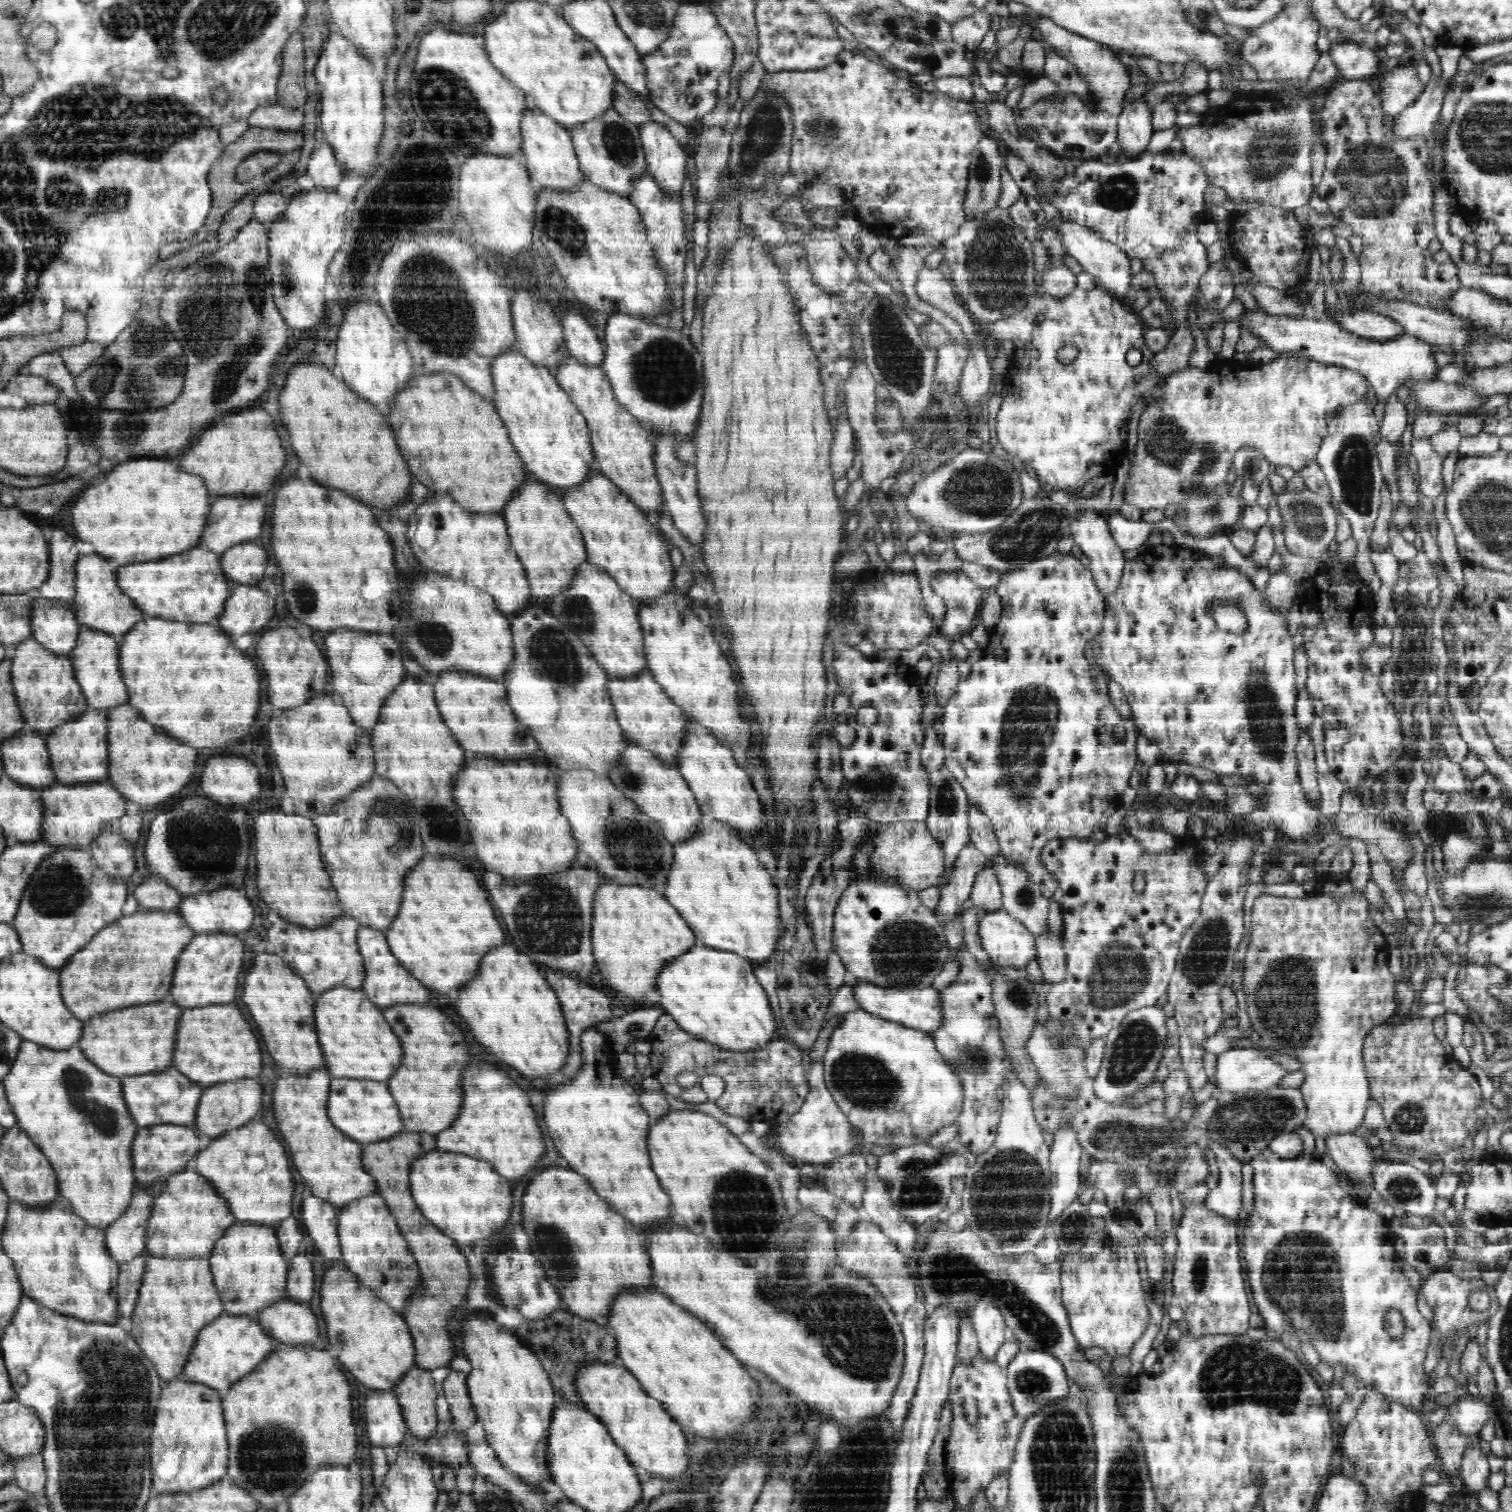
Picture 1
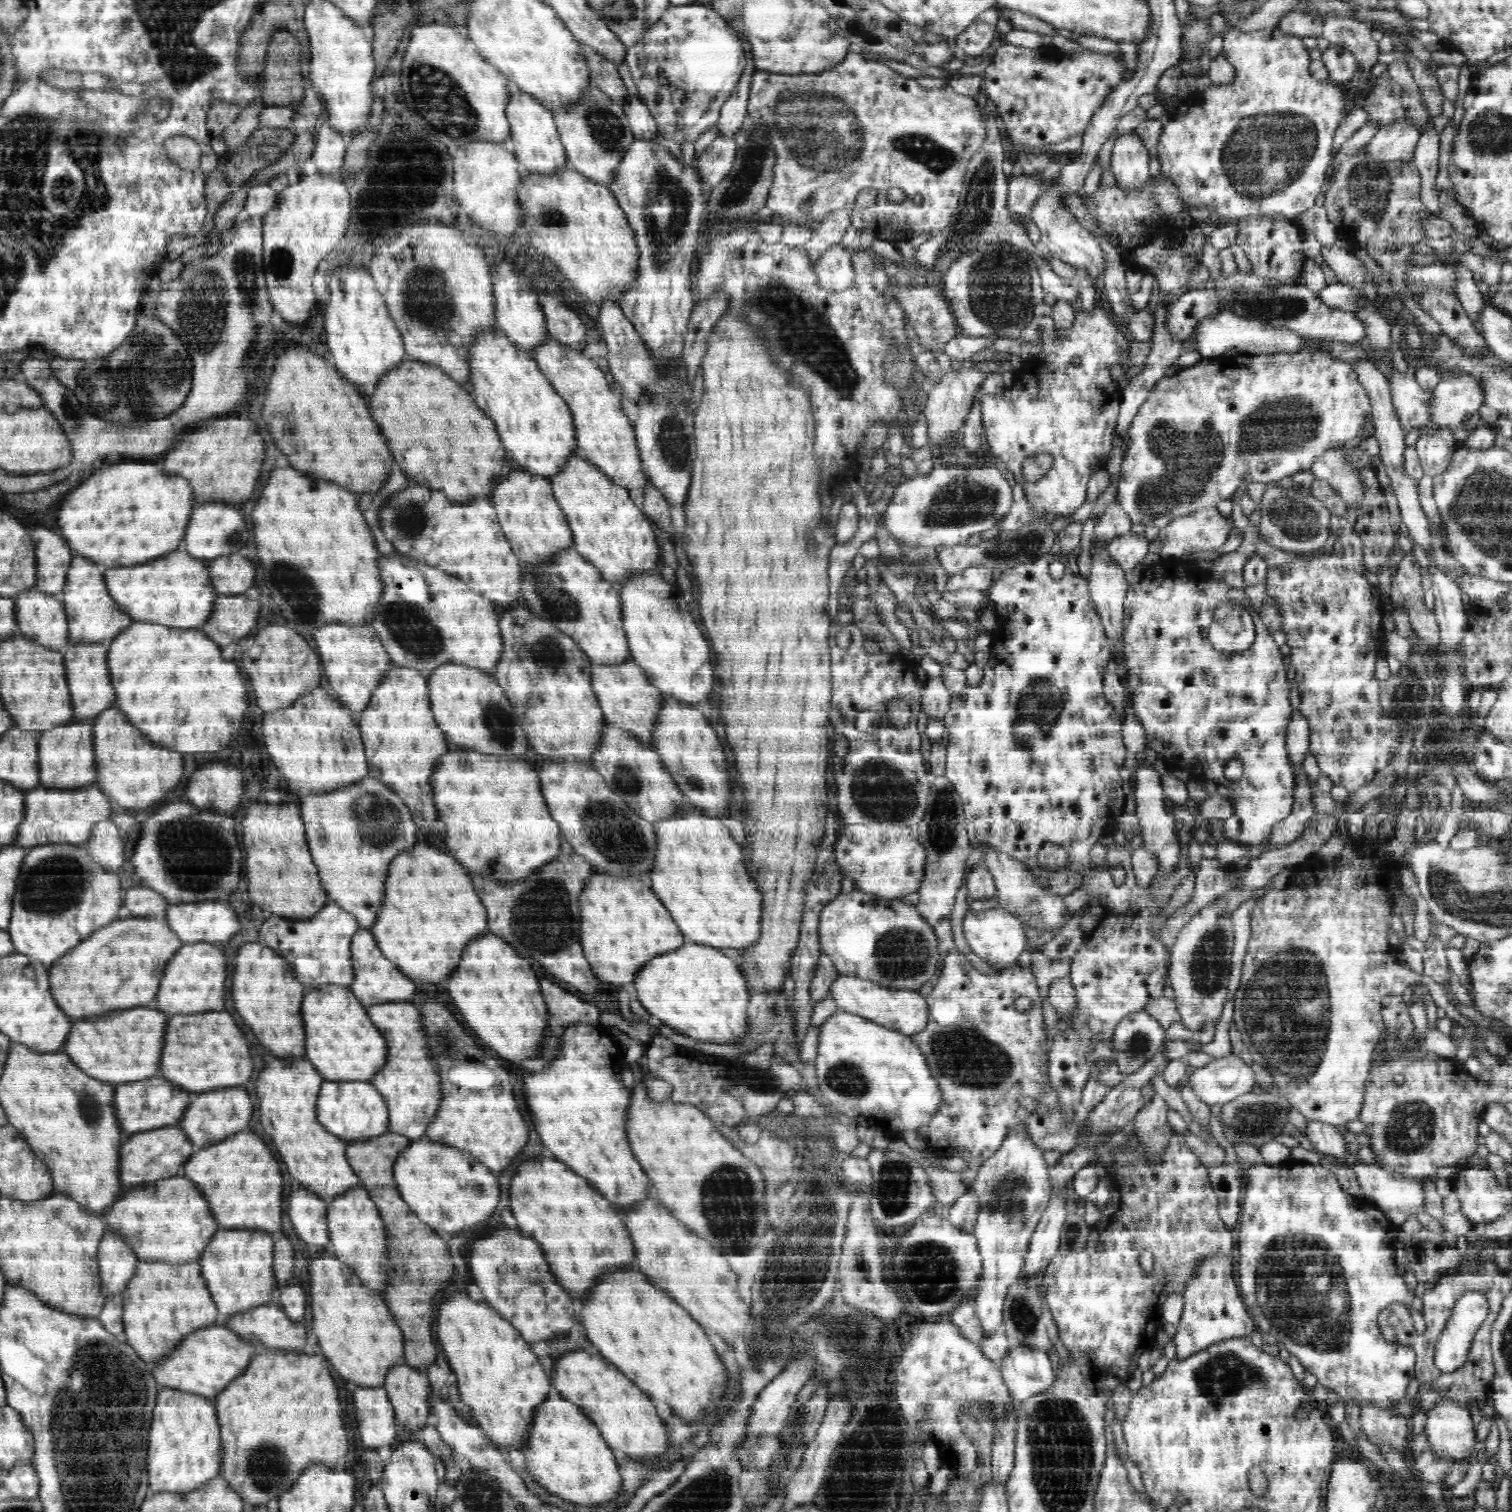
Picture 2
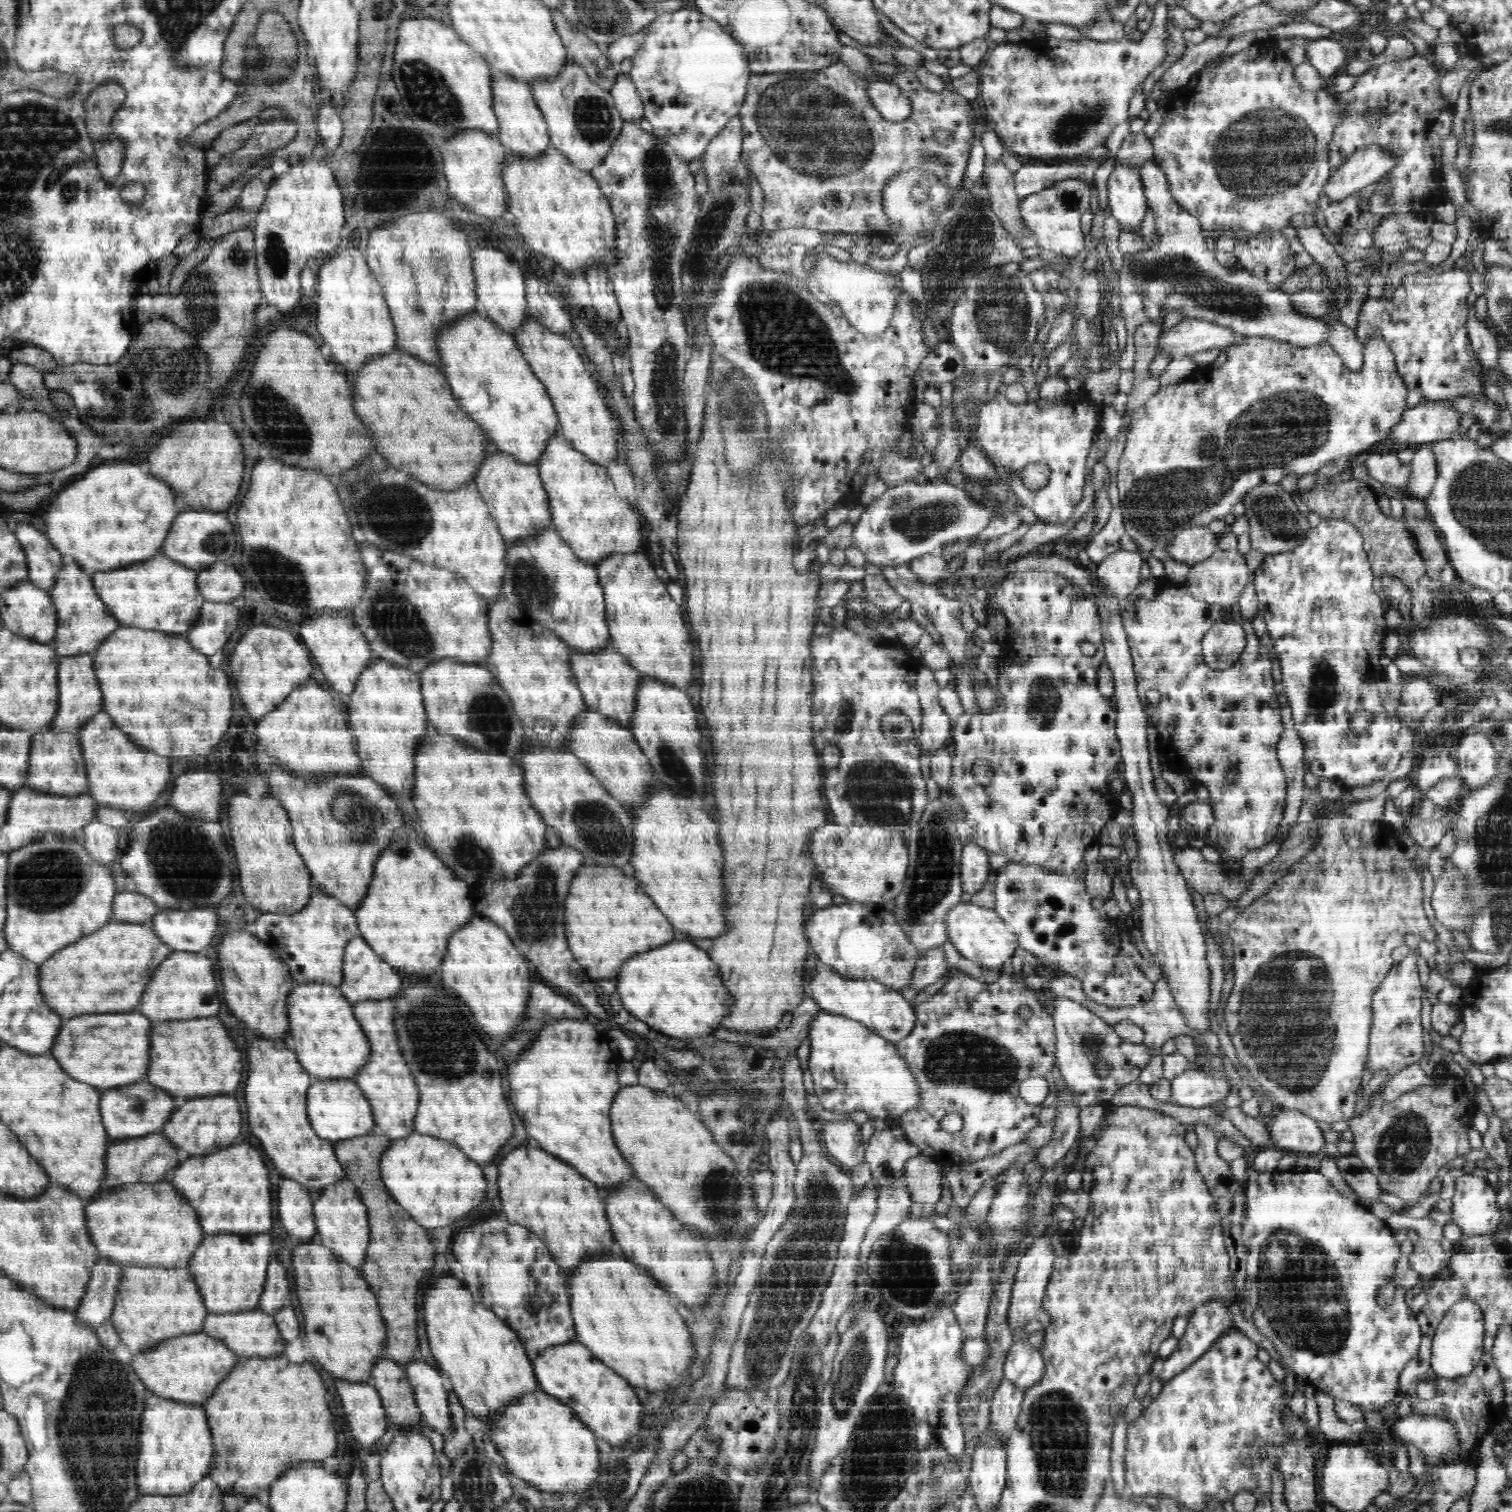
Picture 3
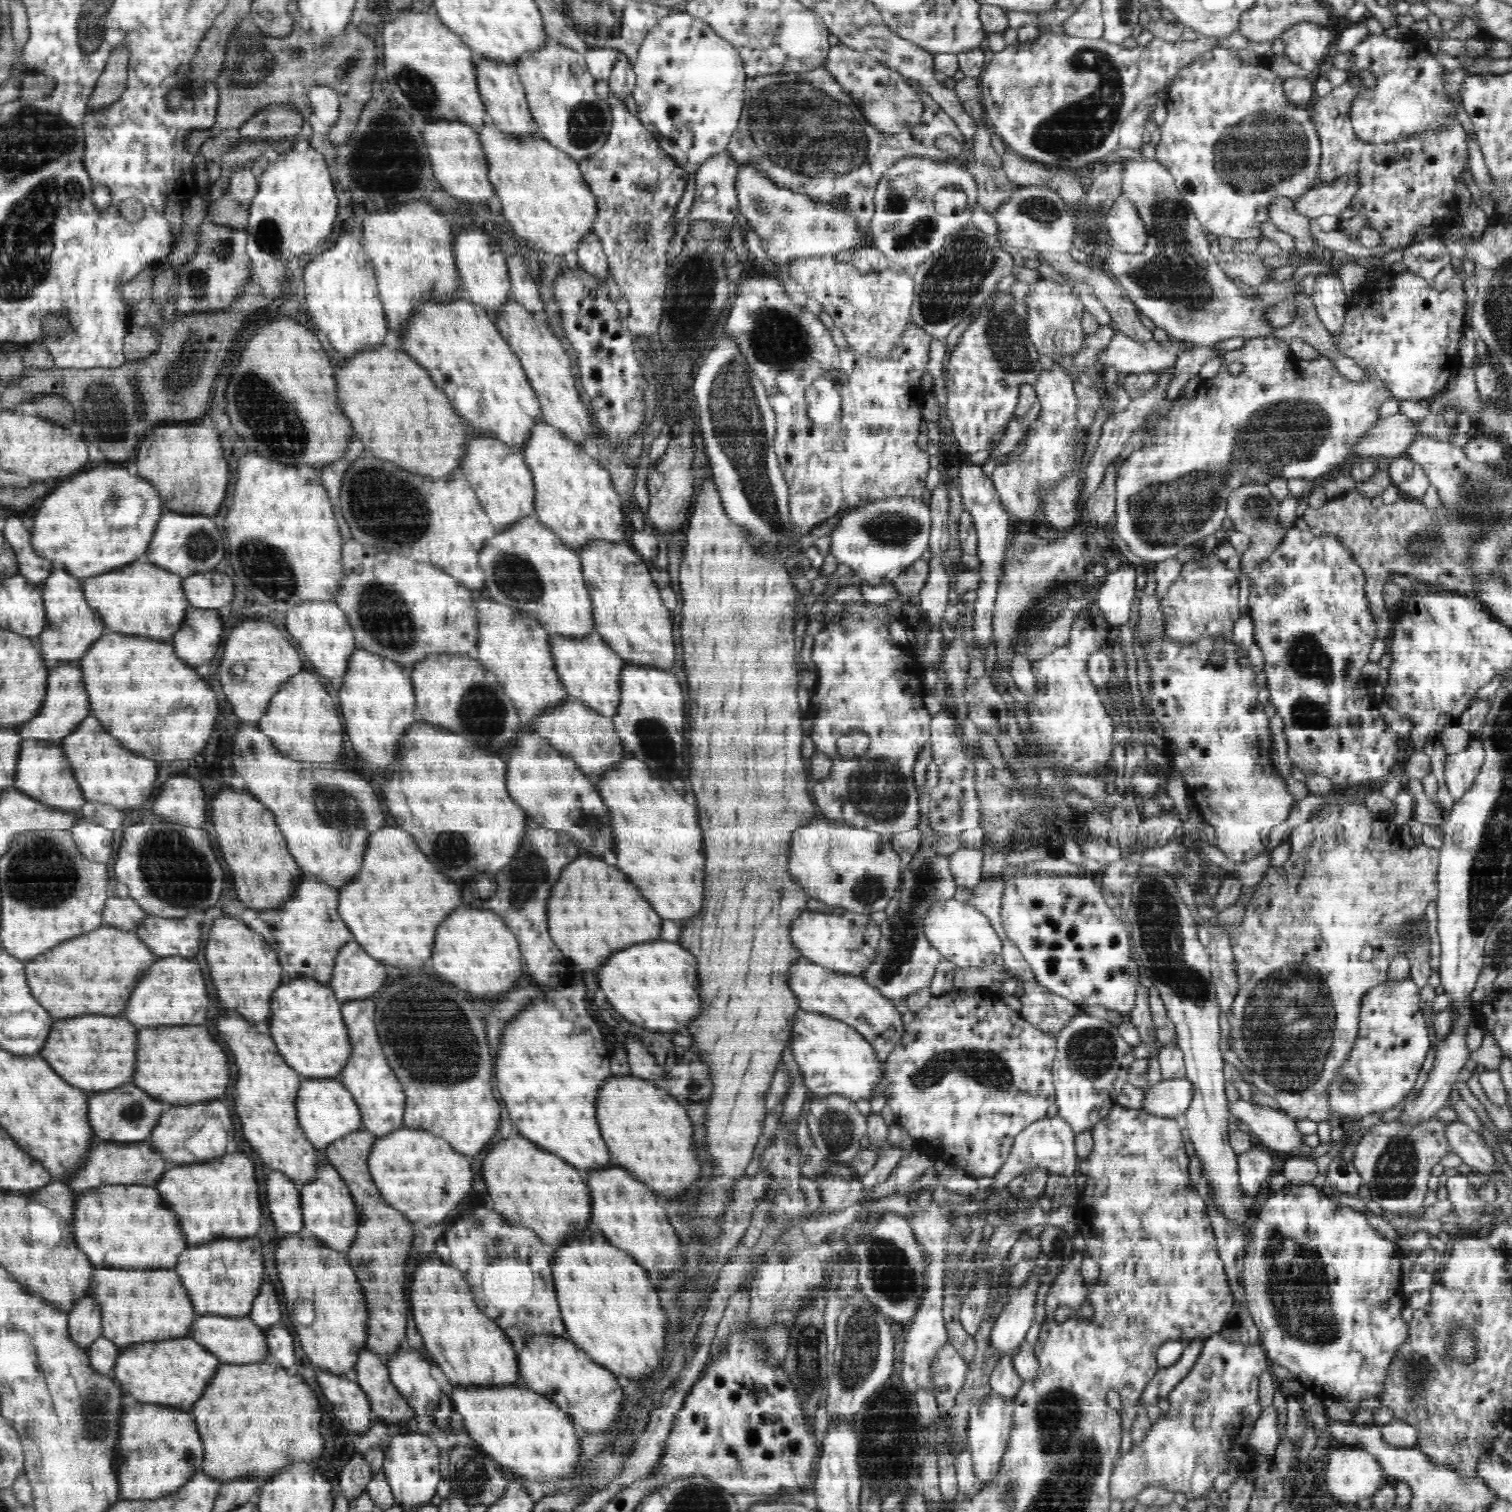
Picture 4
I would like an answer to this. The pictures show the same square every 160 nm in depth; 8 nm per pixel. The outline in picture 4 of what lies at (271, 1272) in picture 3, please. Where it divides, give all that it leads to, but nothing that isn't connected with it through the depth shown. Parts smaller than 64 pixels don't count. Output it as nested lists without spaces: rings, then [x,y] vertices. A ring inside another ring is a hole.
[[[264,1284],[260,1288],[260,1296],[254,1300],[254,1306],[249,1312],[249,1316],[264,1331],[267,1331],[270,1326],[279,1324],[280,1318],[282,1318],[282,1308],[280,1308],[280,1298],[276,1294],[276,1288],[272,1284]]]

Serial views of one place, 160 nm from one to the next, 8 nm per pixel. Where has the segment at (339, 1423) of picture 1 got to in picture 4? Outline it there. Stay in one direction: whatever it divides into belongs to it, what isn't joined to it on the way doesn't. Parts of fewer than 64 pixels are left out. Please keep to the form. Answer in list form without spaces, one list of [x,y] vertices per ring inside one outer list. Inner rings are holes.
[[[265,1359],[250,1364],[221,1364],[212,1382],[214,1384],[206,1388],[204,1396],[190,1410],[190,1413],[194,1412],[194,1420],[198,1420],[197,1431],[202,1444],[206,1444],[201,1472],[228,1483],[240,1478],[272,1477],[289,1464],[319,1460],[324,1448],[324,1438],[320,1436],[320,1402],[314,1390],[310,1390],[300,1376],[288,1376],[284,1365]]]

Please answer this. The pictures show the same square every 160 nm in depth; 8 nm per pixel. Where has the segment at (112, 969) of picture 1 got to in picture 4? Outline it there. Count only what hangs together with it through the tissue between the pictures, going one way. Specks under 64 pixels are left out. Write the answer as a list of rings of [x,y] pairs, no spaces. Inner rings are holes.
[[[102,926],[74,940],[66,940],[66,944],[58,944],[54,952],[26,962],[30,964],[30,968],[26,968],[26,972],[30,972],[30,990],[54,1018],[122,1012],[138,984],[136,980],[140,980],[158,958],[144,944],[137,932],[122,932],[112,926]]]

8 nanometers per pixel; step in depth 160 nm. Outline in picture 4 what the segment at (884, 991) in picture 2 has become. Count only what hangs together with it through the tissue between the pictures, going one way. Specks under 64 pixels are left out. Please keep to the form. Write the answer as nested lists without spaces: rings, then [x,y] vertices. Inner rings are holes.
[[[802,958],[790,970],[790,987],[800,1001],[800,1010],[817,1012],[852,1025],[856,1032],[860,1032],[873,1045],[880,1061],[890,1056],[905,1034],[906,1027],[892,1000],[861,976],[831,971]]]

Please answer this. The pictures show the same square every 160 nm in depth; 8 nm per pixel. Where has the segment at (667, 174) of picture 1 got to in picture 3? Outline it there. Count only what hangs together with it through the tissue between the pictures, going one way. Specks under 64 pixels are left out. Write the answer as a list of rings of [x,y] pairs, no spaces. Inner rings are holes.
[[[618,71],[615,84],[609,91],[625,123],[640,124],[645,116],[644,104],[634,82],[631,82],[630,74]]]

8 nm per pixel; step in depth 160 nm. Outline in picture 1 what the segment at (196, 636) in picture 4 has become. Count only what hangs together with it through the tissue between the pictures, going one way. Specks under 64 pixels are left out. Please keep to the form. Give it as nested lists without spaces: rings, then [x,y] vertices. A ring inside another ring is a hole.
[[[233,584],[236,590],[218,616],[218,624],[230,636],[242,636],[266,626],[274,614],[274,598],[268,597],[259,585]]]

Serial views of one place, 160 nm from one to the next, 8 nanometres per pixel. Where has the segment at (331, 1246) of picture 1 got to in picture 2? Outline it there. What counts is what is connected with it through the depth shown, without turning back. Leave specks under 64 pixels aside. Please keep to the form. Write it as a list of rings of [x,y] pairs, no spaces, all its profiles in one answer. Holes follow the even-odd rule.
[[[303,1187],[292,1192],[288,1198],[286,1214],[298,1238],[311,1247],[312,1254],[326,1251],[330,1242],[329,1203]]]

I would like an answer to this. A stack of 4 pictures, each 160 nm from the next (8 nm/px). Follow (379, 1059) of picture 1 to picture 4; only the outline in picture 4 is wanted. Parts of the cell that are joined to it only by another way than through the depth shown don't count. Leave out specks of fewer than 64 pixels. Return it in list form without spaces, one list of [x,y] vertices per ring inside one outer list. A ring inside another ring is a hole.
[[[286,978],[278,987],[278,996],[274,996],[274,1024],[266,1026],[270,1028],[266,1032],[276,1042],[286,1064],[290,1065],[304,1079],[336,1078],[352,1058],[352,1046],[348,1040],[348,1032],[342,1020],[340,1006],[336,1002],[337,996],[328,984],[320,983],[312,979]]]

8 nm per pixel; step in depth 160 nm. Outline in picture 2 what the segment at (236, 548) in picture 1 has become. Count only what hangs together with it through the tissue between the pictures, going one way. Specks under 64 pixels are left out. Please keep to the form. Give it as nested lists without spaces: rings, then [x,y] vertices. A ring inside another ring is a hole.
[[[238,554],[217,556],[208,561],[208,567],[218,595],[244,593],[254,584],[256,564],[248,558],[240,558]]]

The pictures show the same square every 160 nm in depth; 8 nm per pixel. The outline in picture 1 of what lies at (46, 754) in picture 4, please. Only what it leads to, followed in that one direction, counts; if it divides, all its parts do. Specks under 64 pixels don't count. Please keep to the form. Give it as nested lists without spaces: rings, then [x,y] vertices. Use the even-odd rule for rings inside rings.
[[[88,709],[77,720],[62,723],[60,727],[53,728],[45,735],[46,745],[50,752],[49,757],[56,773],[55,784],[74,785],[106,780],[109,772],[109,714],[109,710]]]

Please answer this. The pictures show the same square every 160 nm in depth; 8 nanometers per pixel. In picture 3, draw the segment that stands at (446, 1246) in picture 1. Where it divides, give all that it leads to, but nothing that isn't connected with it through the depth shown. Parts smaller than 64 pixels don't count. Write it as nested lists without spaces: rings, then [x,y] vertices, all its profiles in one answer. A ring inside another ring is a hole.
[[[370,1132],[357,1138],[335,1141],[333,1147],[338,1162],[345,1170],[346,1180],[354,1184],[369,1211],[369,1246],[365,1264],[360,1271],[378,1298],[381,1316],[388,1327],[388,1346],[382,1356],[406,1365],[414,1361],[414,1352],[418,1350],[416,1292],[434,1266],[434,1251],[429,1230],[417,1224],[409,1212],[394,1201],[382,1181],[382,1156],[393,1142],[394,1139],[388,1136]]]

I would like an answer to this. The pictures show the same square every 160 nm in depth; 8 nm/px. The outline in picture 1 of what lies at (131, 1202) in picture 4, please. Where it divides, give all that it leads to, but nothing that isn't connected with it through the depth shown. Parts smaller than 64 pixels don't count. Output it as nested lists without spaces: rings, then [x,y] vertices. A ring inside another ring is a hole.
[[[190,1160],[182,1171],[172,1173],[163,1181],[162,1194],[158,1194],[152,1204],[145,1250],[152,1257],[207,1257],[218,1240],[237,1223],[228,1202],[227,1198],[220,1196],[209,1178],[196,1171],[195,1161]]]

